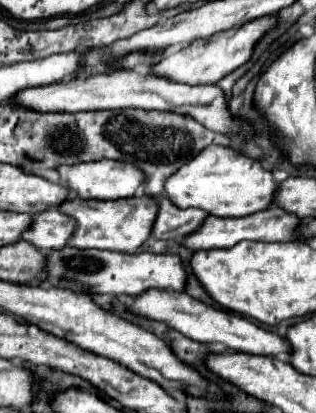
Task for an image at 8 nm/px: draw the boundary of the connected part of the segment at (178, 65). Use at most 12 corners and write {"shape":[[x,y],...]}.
{"shape":[[260,17],[166,53],[150,75],[210,85],[274,27]]}

